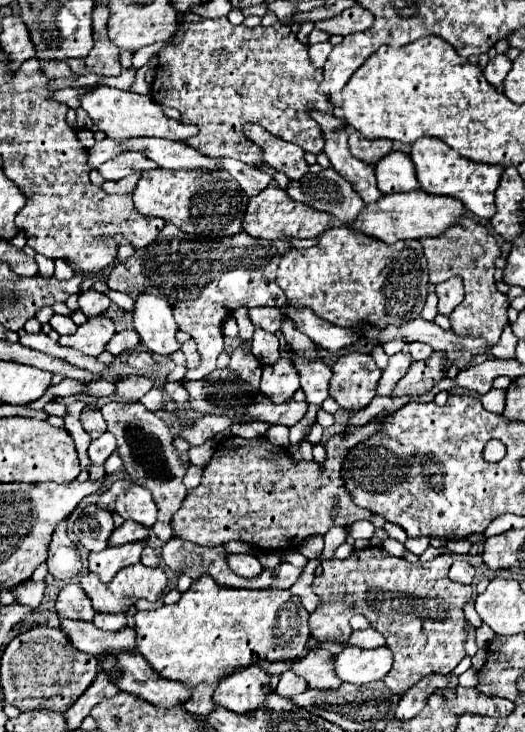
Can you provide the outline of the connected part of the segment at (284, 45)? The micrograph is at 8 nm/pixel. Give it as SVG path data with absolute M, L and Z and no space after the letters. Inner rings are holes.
M187 15L185 37L179 43L163 47L159 51L159 65L155 81L151 85L151 97L159 105L175 107L181 113L183 123L191 123L199 129L195 137L185 141L187 145L207 157L233 157L259 169L263 165L263 151L257 143L245 137L245 123L257 123L285 141L303 145L303 149L309 153L321 153L325 145L325 135L317 121L309 117L309 113L323 111L333 115L335 111L329 95L317 91L321 79L323 71L311 65L307 45L295 37L295 33L291 31L291 23L277 21L271 27L257 25L249 29L245 25L231 25L227 17L205 19L199 15Z

